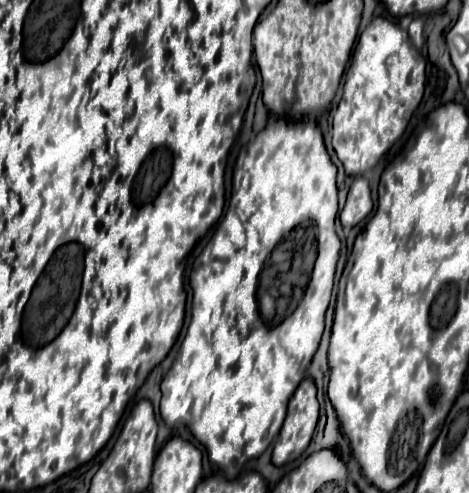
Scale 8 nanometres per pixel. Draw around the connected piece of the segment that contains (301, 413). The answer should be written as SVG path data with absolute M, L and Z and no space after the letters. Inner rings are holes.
M304 378L288 404L288 414L272 450L272 462L282 466L296 460L308 446L318 424L318 400L314 378Z

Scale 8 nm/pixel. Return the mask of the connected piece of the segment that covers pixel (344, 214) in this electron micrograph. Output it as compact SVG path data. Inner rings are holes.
M356 176L348 190L346 204L340 212L340 222L344 232L348 232L358 222L362 222L370 212L372 212L372 196L368 188L368 180L364 176Z

